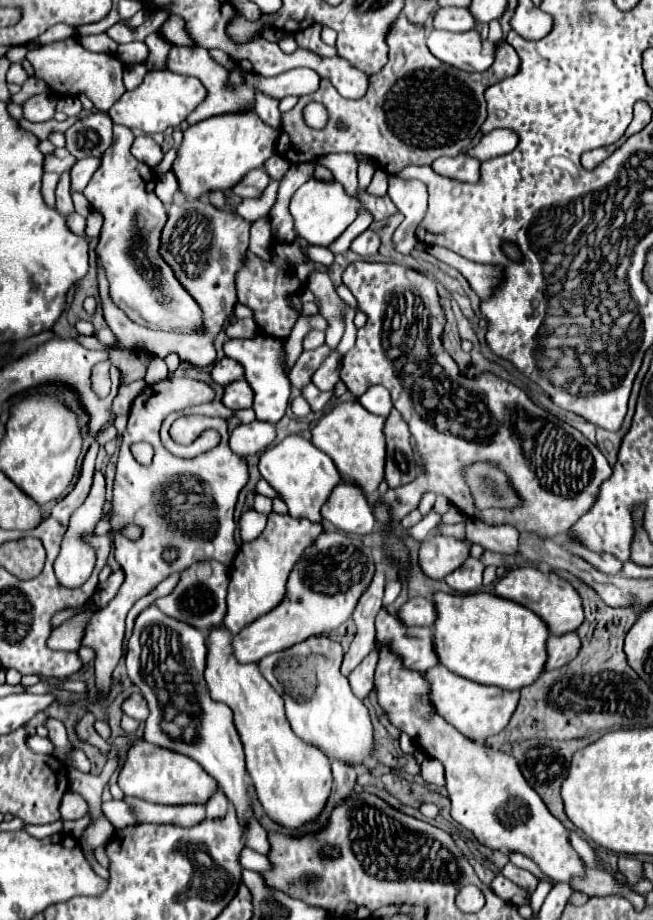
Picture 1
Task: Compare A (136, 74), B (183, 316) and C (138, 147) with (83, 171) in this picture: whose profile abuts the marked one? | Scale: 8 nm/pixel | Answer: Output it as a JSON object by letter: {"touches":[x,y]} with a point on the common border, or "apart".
{"A":"apart","B":{"touches":[92,175]},"C":"apart"}

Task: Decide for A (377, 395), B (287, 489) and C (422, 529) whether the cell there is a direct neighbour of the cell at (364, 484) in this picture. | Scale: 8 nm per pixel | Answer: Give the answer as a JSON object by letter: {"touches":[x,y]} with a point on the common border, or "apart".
{"A":{"touches":[369,410]},"B":{"touches":[330,458]},"C":"apart"}

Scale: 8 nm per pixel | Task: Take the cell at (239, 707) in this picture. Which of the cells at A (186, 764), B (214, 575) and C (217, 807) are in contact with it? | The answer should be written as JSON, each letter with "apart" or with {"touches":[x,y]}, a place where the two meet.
{"A":"apart","B":{"touches":[213,628]},"C":"apart"}

